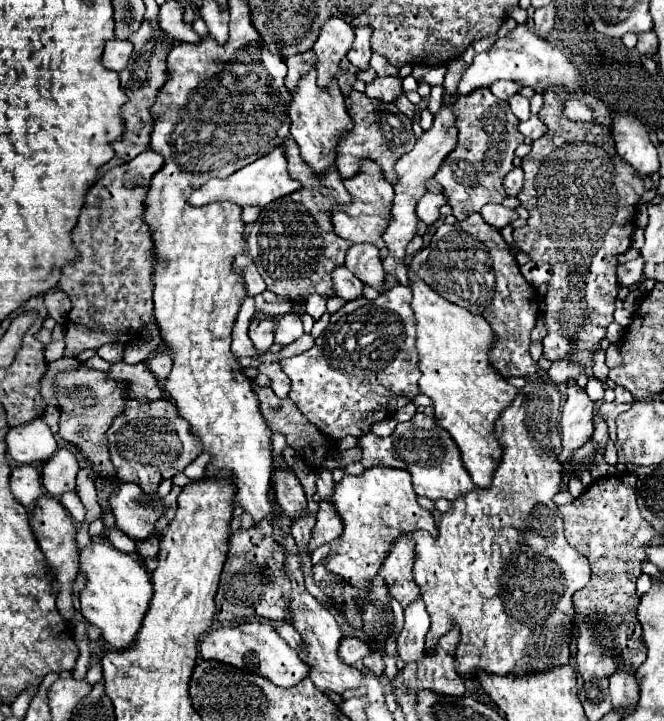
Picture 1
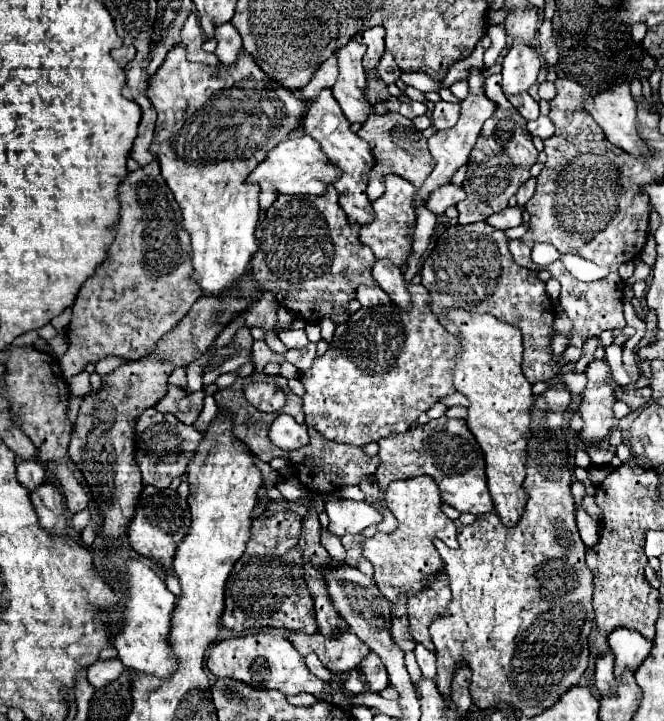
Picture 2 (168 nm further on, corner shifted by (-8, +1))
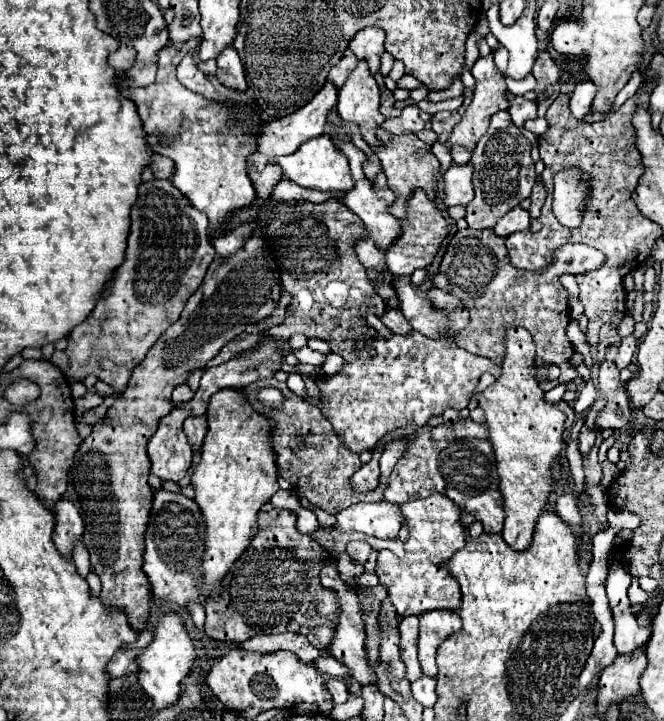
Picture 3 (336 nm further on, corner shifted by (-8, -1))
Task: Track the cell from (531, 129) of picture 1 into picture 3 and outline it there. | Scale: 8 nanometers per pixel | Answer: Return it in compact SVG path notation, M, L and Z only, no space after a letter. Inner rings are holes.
M545 118L527 120L523 126L525 126L525 130L529 130L529 132L531 132L531 134L535 134L535 136L545 134L545 132L547 132L547 128L549 128L549 124L547 124L547 120L545 120Z

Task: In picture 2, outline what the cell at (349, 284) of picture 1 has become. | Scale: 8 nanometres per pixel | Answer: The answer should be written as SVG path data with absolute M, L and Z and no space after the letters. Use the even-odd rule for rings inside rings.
M359 286L355 294L357 294L357 300L361 302L361 306L375 306L375 304L391 302L391 298L379 286Z

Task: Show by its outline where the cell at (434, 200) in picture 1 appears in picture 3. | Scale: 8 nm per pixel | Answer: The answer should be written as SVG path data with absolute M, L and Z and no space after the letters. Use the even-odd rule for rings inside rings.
M451 164L451 168L443 176L445 182L445 204L469 204L473 200L473 166L467 164Z

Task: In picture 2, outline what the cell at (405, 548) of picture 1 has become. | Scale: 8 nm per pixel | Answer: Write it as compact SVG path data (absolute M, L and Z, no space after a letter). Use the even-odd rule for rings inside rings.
M443 572L429 574L423 590L407 592L407 618L411 624L411 634L417 642L429 646L429 650L433 650L433 642L427 628L435 616L443 614L449 600L451 592L447 590L447 576Z

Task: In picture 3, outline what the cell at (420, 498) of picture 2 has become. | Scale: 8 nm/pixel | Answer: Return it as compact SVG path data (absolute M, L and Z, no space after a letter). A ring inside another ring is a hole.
M439 492L425 500L415 498L407 504L401 504L401 512L407 516L407 526L411 532L409 540L405 542L405 556L397 558L393 552L381 550L375 564L375 572L379 582L387 588L389 600L393 602L399 616L421 616L429 610L457 612L461 608L459 582L451 576L443 562L447 562L457 550L465 546L467 528L461 524L463 512Z

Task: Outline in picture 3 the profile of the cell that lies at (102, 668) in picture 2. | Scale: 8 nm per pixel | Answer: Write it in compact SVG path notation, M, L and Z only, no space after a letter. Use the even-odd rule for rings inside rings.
M119 650L109 662L107 672L111 674L111 678L119 678L119 676L127 676L131 672L139 672L139 664L135 662L139 654L141 654L141 650Z

